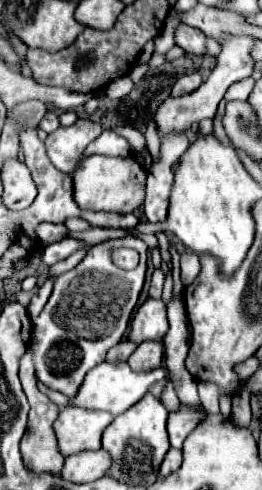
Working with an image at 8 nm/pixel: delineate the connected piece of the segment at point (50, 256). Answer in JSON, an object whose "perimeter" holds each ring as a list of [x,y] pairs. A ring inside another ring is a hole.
{"perimeter":[[[61,239],[61,241],[51,243],[51,245],[47,245],[47,247],[43,249],[41,261],[43,261],[47,267],[51,267],[51,265],[55,265],[57,261],[67,259],[71,253],[75,253],[75,251],[81,249],[81,247],[87,249],[89,245],[83,243],[83,241],[75,241],[75,239]]]}

